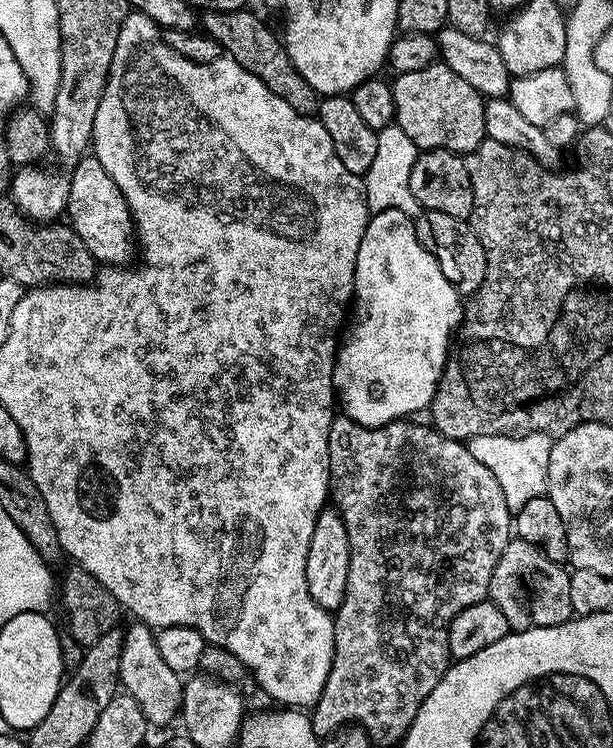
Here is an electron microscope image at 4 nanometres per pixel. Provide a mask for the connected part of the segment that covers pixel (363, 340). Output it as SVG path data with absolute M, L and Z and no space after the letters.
M387 209L385 212L377 212L371 217L366 226L366 234L362 234L362 246L358 246L358 262L354 270L354 286L352 287L354 299L350 304L350 323L347 325L348 337L343 337L342 343L336 349L336 363L332 366L332 386L335 399L342 407L343 415L349 416L354 422L358 422L367 428L384 428L396 420L415 417L415 412L420 412L431 405L438 382L444 373L444 363L448 360L450 345L454 340L454 333L462 323L464 304L456 287L446 282L446 274L438 266L438 262L422 246L422 242L416 237L416 225L413 217L400 213L396 209Z

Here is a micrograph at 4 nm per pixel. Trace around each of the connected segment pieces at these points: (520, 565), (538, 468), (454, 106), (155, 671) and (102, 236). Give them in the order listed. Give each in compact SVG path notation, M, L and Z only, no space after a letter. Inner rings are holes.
M519 538L508 541L498 566L494 566L488 591L492 603L506 614L512 630L549 628L573 619L570 606L570 572L564 564L556 564L542 555L530 542Z
M527 432L525 436L504 437L502 435L476 435L467 441L468 449L478 462L497 478L506 497L508 509L516 513L530 502L548 491L548 467L553 437L544 432Z
M442 62L422 70L401 72L391 81L394 94L394 124L401 128L419 150L444 148L448 152L467 154L485 140L485 97L466 78L454 74Z
M132 622L129 628L123 629L119 687L130 698L134 698L134 702L138 702L153 729L164 728L172 719L180 716L180 699L184 697L181 673L166 666L162 654L158 654L156 632L147 624Z
M86 154L72 169L68 191L67 223L86 242L86 250L101 265L128 266L134 260L134 225L122 190L106 174L106 166L98 162L95 154ZM133 256L133 260L132 260Z

